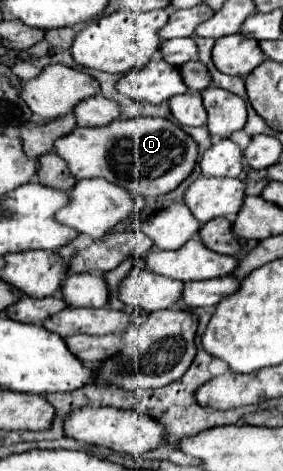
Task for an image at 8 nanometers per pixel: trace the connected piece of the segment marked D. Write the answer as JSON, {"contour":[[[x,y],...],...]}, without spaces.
{"contour":[[[137,116],[115,120],[103,128],[75,128],[55,142],[55,154],[67,162],[77,180],[105,178],[133,194],[141,192],[149,198],[175,190],[193,172],[199,148],[179,124],[167,118]]]}

